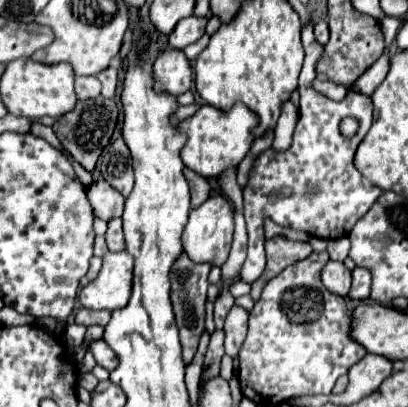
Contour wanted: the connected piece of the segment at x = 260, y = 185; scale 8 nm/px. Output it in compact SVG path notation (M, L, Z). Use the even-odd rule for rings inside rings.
M310 19L302 27L302 45L306 51L304 67L300 73L300 117L294 131L294 141L288 151L274 153L264 151L250 171L248 185L244 189L244 215L248 225L248 254L240 269L240 281L252 283L262 275L266 266L264 217L270 217L278 225L304 231L320 239L340 239L350 233L354 223L374 205L382 195L382 189L368 185L354 167L352 159L356 147L372 125L372 101L360 93L348 91L348 95L336 103L316 93L310 83L316 77L316 63L322 55L322 45L314 39L314 21ZM346 117L358 121L354 137L346 137L340 131L340 123Z

